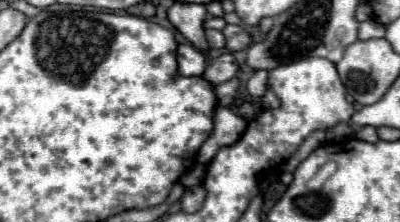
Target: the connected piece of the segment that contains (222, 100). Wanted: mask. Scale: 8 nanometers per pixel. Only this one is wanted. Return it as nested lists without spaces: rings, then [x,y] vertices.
[[[237,78],[227,80],[227,82],[223,82],[223,84],[217,84],[217,86],[215,86],[215,96],[217,96],[219,104],[221,104],[221,106],[229,106],[229,104],[233,102],[233,96],[235,96],[237,88],[239,88],[239,80],[237,80]]]

